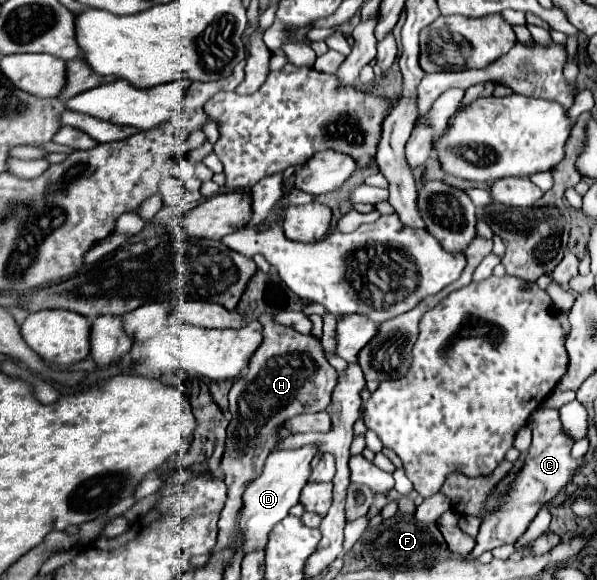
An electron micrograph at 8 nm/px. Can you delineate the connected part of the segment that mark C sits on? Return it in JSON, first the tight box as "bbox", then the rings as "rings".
{"bbox":[468,407,580,561],"rings":[[[538,407],[532,415],[530,415],[530,429],[532,429],[532,447],[526,459],[526,465],[522,467],[520,475],[516,477],[516,481],[510,487],[510,493],[498,503],[496,511],[486,517],[480,525],[478,537],[476,537],[476,547],[468,553],[468,559],[474,561],[478,559],[484,551],[492,551],[494,547],[500,545],[514,545],[524,531],[528,529],[530,521],[536,517],[536,513],[540,511],[540,507],[550,501],[574,475],[574,469],[580,467],[580,459],[572,459],[570,457],[570,449],[574,445],[574,439],[570,435],[564,433],[558,409],[550,409],[550,407]]]}

